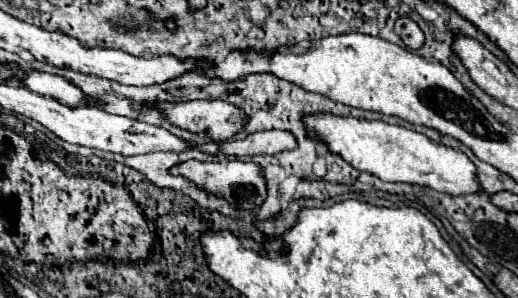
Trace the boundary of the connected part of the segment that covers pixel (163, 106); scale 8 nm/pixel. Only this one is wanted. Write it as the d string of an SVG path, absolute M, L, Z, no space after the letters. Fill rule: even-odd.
M213 99L213 101L185 101L185 103L145 103L147 109L157 109L161 113L163 119L167 119L171 125L175 127L181 127L181 129L187 129L191 133L197 133L197 135L205 135L213 141L227 141L231 139L233 135L237 135L239 131L243 131L243 127L247 125L247 115L243 113L243 109L239 109L237 105L233 103L227 103L227 101L219 101L219 99Z

